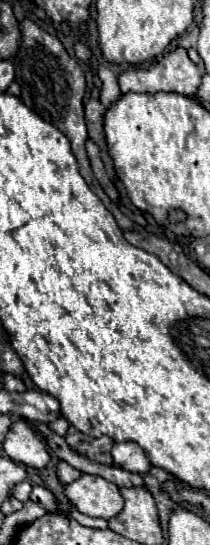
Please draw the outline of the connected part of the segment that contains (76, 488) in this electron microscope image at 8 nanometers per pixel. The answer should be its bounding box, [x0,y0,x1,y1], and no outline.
[66,474,124,520]

